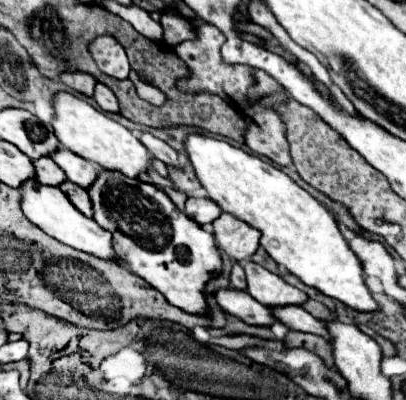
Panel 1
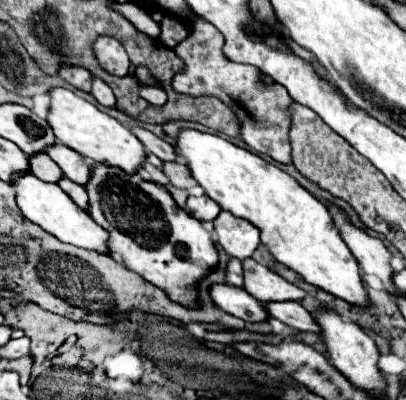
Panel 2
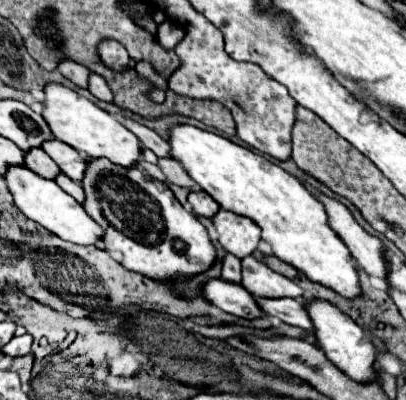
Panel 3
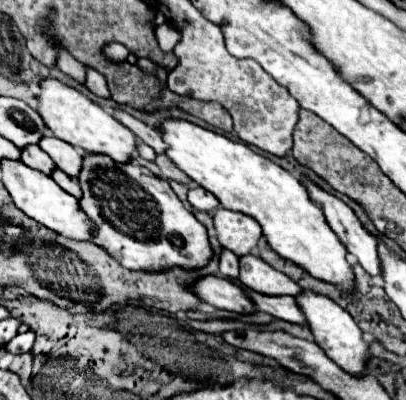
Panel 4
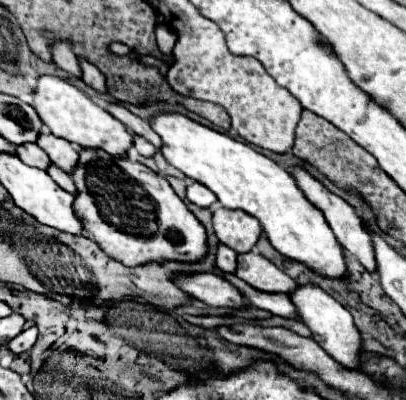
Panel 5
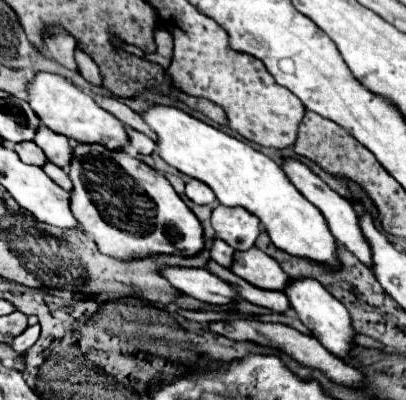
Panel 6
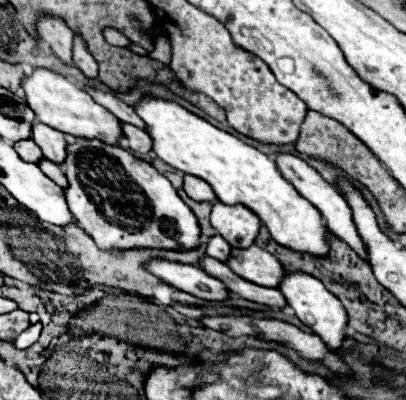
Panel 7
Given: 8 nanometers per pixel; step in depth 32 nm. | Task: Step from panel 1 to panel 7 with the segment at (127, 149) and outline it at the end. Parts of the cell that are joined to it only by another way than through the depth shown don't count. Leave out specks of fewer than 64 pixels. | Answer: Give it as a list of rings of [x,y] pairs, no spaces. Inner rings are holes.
[[[34,68],[30,76],[22,78],[22,90],[26,94],[28,106],[34,110],[36,118],[52,128],[66,132],[70,136],[82,138],[100,138],[102,142],[116,144],[120,136],[120,120],[112,116],[106,108],[92,100],[90,94],[68,82],[64,76],[48,70],[48,68]]]

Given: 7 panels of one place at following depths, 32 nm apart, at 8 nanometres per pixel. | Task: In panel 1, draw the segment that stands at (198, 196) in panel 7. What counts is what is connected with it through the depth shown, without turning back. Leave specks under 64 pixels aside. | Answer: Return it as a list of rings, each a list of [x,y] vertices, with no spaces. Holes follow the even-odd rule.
[[[188,198],[186,200],[186,214],[200,224],[214,222],[220,216],[220,212],[222,212],[220,206],[212,202],[210,198]]]

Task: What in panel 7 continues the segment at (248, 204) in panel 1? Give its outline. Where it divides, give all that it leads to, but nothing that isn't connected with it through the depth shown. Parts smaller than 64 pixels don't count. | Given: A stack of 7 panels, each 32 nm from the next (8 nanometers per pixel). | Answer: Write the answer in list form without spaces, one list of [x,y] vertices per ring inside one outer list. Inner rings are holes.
[[[144,94],[134,104],[136,114],[146,124],[146,134],[152,138],[152,150],[168,166],[204,178],[216,192],[216,198],[224,204],[246,204],[268,226],[272,238],[286,248],[310,254],[328,252],[326,228],[320,212],[302,198],[292,184],[288,184],[280,172],[276,172],[274,160],[262,154],[258,148],[242,142],[238,136],[220,130],[186,110],[174,100],[164,100],[152,94]]]

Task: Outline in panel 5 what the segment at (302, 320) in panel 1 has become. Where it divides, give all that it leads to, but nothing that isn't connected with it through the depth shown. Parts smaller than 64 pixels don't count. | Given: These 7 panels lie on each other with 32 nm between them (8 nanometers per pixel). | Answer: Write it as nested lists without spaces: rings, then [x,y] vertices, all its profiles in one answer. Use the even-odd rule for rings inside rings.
[[[214,268],[216,274],[220,274],[222,278],[226,278],[230,284],[234,284],[242,296],[252,304],[252,306],[258,306],[258,308],[264,308],[272,314],[278,314],[278,316],[284,316],[284,318],[290,318],[290,316],[298,316],[296,314],[296,308],[290,300],[288,294],[274,294],[274,292],[260,292],[256,288],[250,288],[244,280],[240,280],[238,276],[232,276],[228,272],[222,272],[220,268]]]

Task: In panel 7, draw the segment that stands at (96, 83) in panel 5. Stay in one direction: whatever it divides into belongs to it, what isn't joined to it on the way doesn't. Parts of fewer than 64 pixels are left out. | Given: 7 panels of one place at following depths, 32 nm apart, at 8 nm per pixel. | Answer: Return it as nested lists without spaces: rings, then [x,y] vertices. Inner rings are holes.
[[[74,34],[72,62],[74,62],[88,78],[96,78],[96,76],[98,76],[98,64],[96,64],[96,60],[92,58],[92,54],[88,52],[88,46],[86,46],[84,38],[80,38],[80,34]]]

